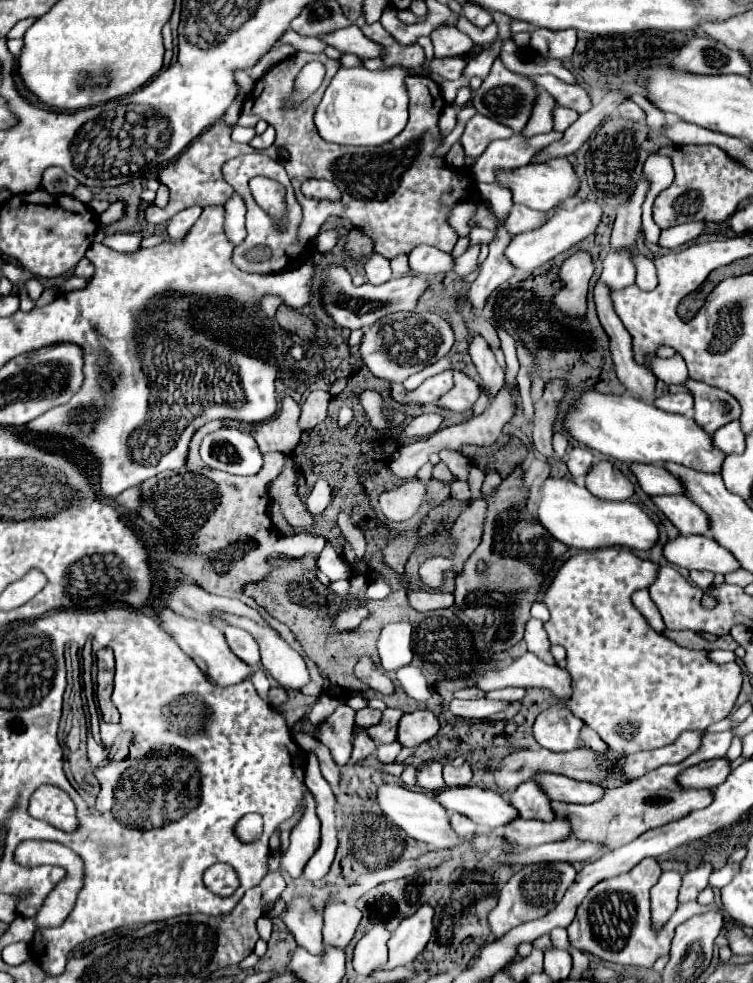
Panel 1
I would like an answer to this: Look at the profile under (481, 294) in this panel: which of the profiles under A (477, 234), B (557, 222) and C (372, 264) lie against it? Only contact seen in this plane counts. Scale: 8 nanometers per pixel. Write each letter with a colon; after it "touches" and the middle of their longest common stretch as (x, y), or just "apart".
A: touches (495, 239)
B: touches (506, 258)
C: apart

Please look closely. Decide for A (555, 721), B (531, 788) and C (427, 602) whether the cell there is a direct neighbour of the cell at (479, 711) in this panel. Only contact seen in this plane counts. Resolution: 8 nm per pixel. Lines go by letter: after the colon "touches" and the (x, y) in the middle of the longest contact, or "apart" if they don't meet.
A: apart
B: apart
C: apart

